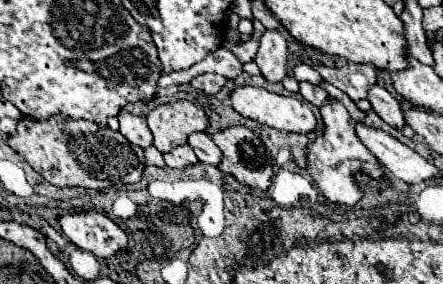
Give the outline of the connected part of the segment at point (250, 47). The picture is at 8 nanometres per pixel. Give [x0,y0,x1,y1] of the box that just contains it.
[223,20,265,64]

